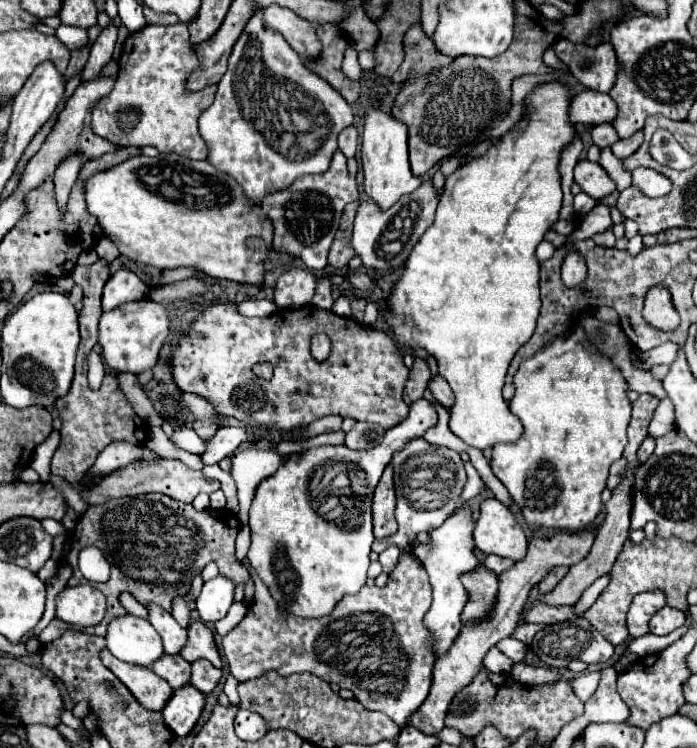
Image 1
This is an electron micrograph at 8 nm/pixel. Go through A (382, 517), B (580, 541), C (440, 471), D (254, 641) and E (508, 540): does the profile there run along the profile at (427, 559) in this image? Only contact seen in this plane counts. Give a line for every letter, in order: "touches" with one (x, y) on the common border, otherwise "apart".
A: apart
B: touches (452, 642)
C: touches (447, 517)
D: touches (430, 604)
E: touches (472, 534)

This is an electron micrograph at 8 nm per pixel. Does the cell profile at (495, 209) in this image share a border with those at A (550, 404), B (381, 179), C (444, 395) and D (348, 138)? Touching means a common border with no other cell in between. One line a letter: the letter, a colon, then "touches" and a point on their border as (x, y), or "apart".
A: touches (520, 423)
B: apart
C: touches (450, 388)
D: apart

